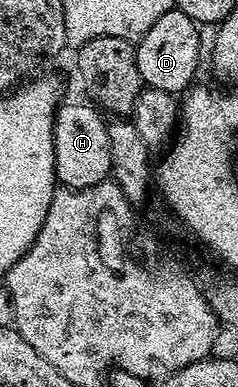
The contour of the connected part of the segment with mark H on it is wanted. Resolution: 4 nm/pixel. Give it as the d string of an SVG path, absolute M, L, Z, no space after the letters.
M63 102L55 114L55 179L65 188L88 188L111 174L107 120L87 104Z

